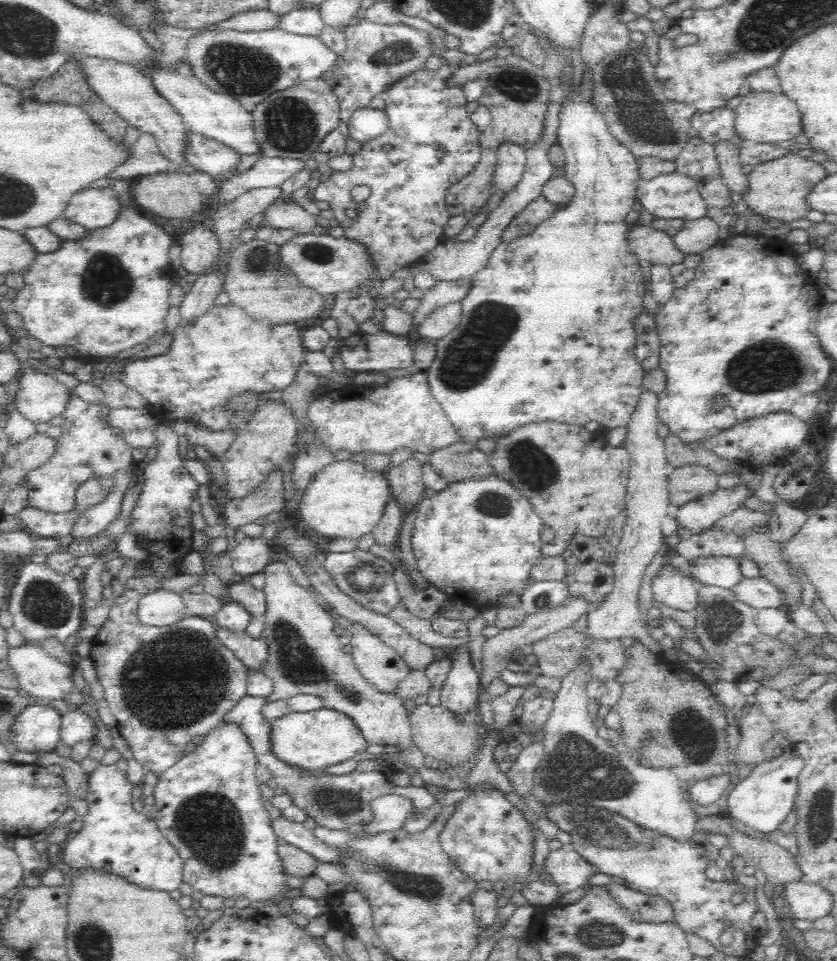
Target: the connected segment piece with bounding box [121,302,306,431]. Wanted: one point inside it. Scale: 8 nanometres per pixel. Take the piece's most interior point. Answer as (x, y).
(226, 352)

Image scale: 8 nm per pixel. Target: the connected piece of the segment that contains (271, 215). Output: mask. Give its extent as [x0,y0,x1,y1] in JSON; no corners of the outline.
[263,198,316,235]

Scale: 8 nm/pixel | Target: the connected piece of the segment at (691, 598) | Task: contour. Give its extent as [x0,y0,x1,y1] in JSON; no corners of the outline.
[652,563,698,612]

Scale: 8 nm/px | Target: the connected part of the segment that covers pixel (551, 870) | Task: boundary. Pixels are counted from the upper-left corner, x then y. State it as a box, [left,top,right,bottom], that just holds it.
[545,846,598,905]

